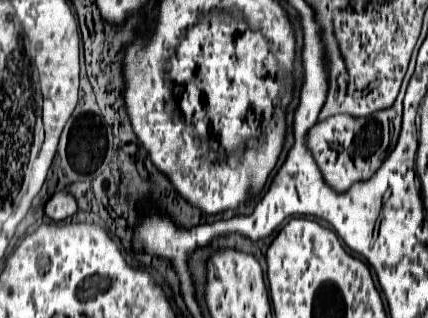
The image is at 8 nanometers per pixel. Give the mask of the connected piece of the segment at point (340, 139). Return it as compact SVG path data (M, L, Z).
M402 94L394 102L394 106L386 110L378 110L372 116L354 118L350 114L336 114L322 120L308 134L308 148L312 150L326 182L334 186L334 190L344 192L356 182L368 180L382 164L382 160L390 154L398 140L402 124Z

